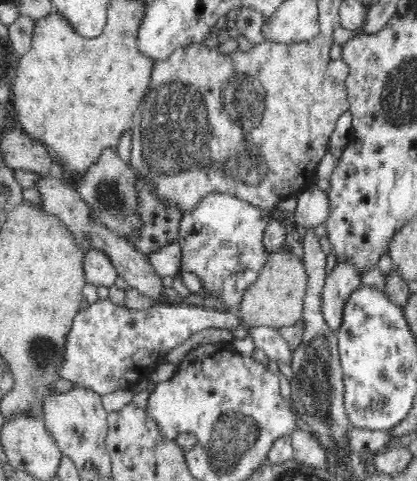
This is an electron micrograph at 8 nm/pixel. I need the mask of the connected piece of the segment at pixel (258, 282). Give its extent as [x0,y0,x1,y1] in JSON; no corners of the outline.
[238,247,306,327]

